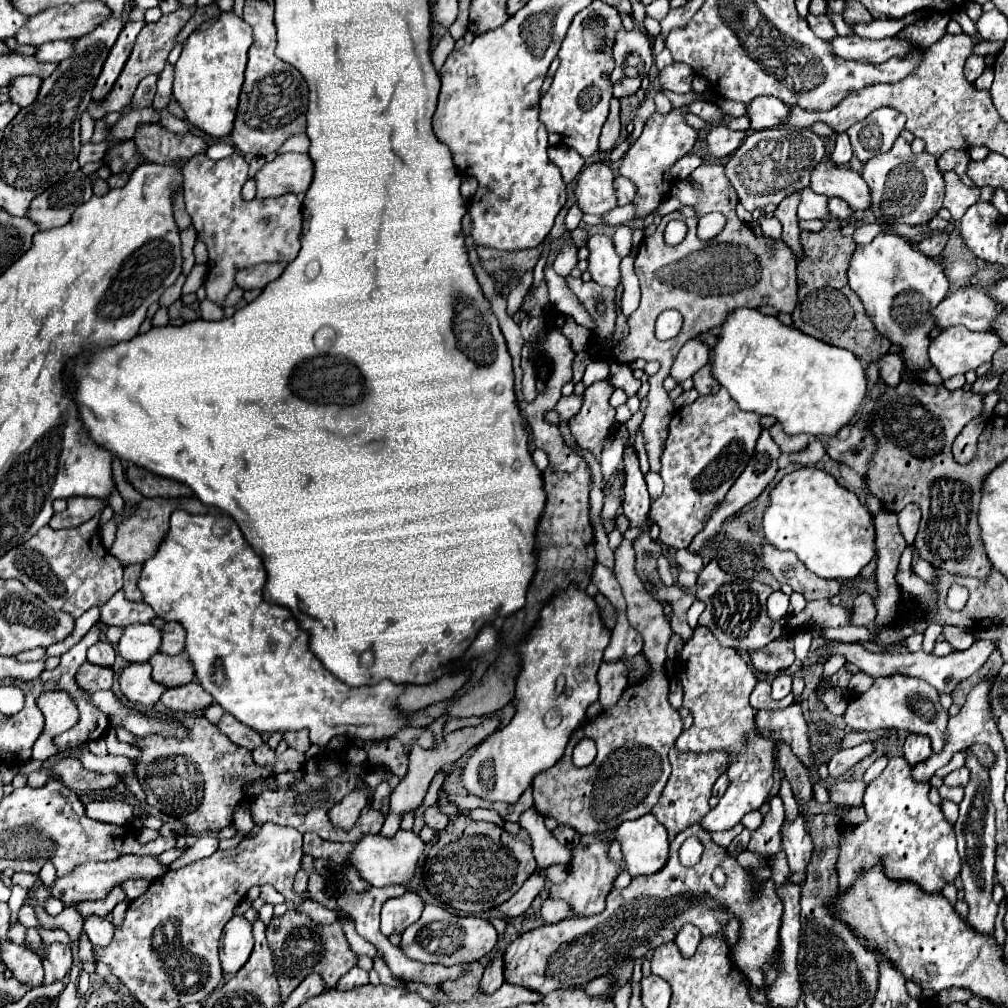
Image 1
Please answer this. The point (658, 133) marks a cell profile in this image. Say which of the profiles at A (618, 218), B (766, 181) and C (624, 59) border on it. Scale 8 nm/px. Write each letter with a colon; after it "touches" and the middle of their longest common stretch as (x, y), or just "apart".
A: touches (635, 208)
B: apart
C: apart

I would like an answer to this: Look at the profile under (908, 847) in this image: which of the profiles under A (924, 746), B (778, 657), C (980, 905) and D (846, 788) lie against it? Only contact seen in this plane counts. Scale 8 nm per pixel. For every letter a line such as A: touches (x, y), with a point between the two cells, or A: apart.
A: touches (906, 760)
B: apart
C: touches (957, 851)
D: touches (863, 795)

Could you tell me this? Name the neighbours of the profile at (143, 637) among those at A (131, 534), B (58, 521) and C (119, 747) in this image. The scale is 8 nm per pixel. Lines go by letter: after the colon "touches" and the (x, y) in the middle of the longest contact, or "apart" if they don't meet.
A: apart
B: apart
C: apart

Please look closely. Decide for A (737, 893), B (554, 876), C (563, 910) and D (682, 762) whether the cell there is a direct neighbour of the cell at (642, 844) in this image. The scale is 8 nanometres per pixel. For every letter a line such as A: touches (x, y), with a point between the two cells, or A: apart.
A: touches (660, 869)
B: apart
C: apart
D: touches (662, 826)

